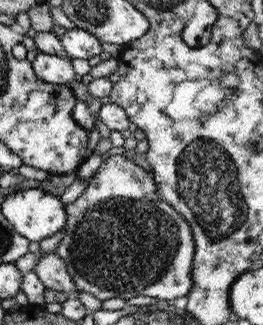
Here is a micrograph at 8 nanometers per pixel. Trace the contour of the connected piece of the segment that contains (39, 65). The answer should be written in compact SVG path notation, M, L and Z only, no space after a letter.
M38 52L31 61L31 68L38 79L54 85L68 84L75 75L68 56L58 57Z

